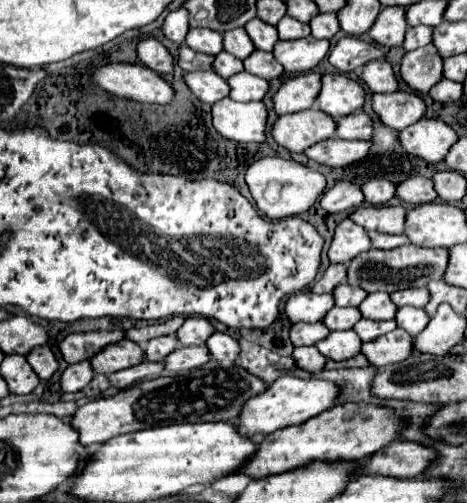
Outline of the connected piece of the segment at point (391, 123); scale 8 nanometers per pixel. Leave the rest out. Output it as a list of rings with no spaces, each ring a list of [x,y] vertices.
[[[415,92],[373,94],[373,110],[393,130],[403,130],[425,116],[425,100]]]

